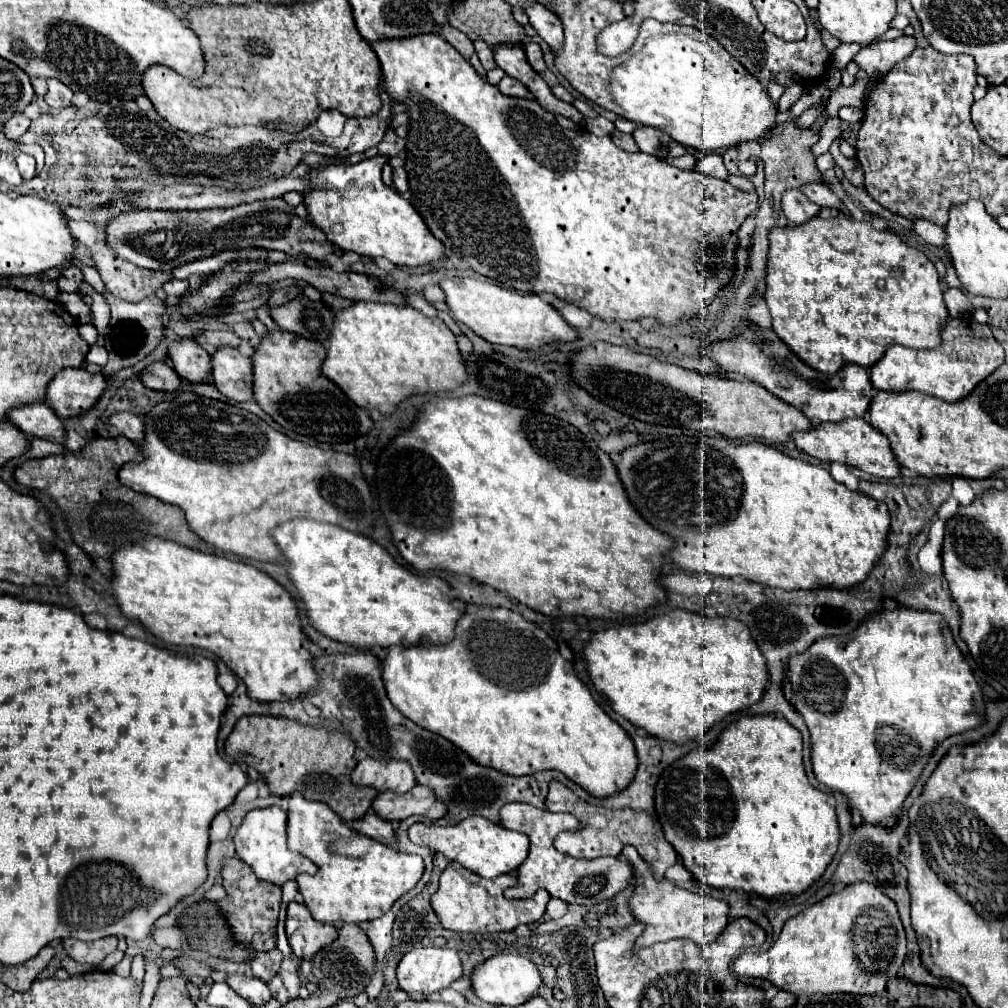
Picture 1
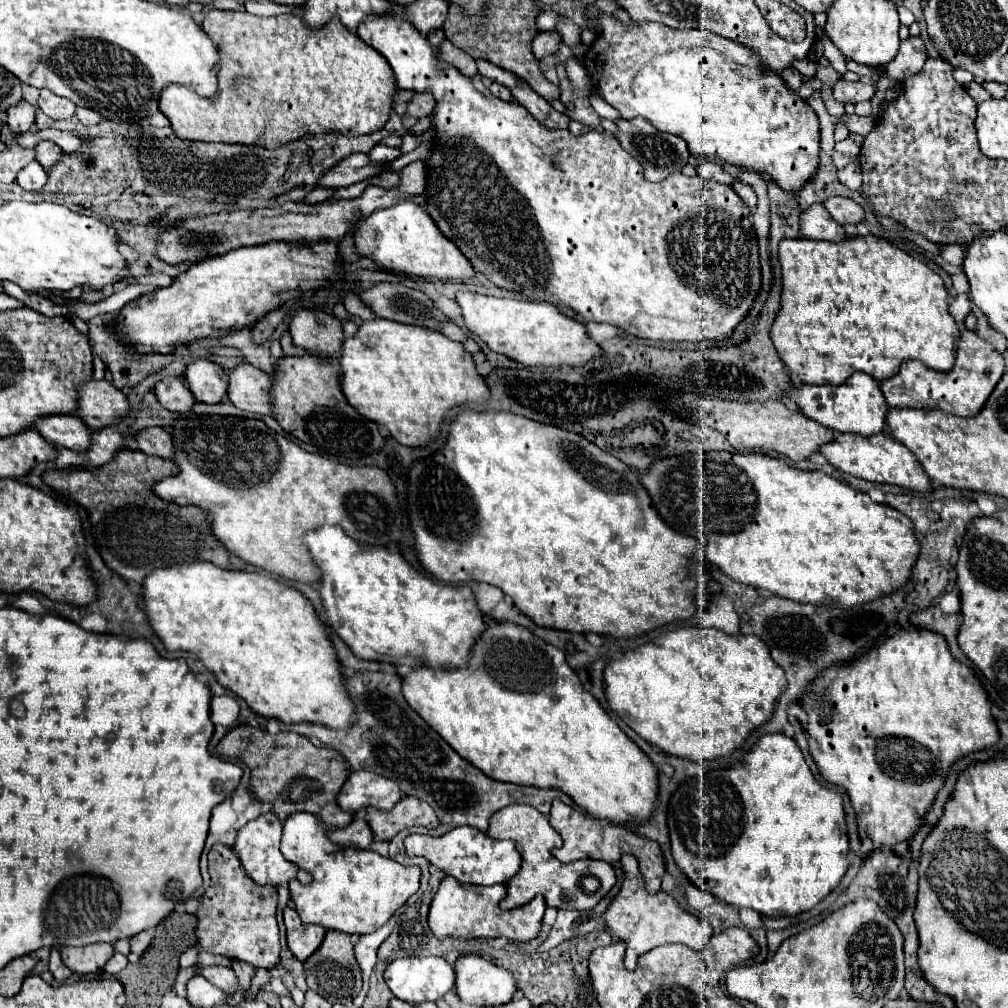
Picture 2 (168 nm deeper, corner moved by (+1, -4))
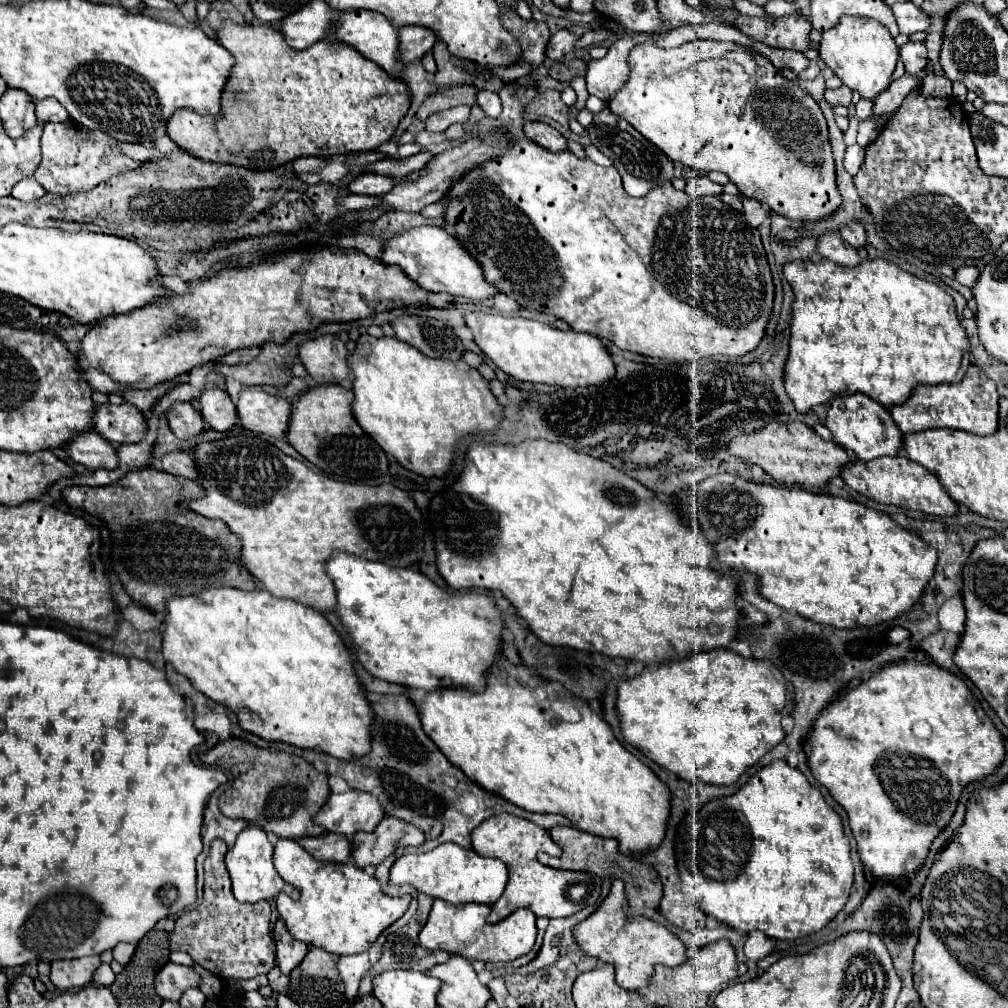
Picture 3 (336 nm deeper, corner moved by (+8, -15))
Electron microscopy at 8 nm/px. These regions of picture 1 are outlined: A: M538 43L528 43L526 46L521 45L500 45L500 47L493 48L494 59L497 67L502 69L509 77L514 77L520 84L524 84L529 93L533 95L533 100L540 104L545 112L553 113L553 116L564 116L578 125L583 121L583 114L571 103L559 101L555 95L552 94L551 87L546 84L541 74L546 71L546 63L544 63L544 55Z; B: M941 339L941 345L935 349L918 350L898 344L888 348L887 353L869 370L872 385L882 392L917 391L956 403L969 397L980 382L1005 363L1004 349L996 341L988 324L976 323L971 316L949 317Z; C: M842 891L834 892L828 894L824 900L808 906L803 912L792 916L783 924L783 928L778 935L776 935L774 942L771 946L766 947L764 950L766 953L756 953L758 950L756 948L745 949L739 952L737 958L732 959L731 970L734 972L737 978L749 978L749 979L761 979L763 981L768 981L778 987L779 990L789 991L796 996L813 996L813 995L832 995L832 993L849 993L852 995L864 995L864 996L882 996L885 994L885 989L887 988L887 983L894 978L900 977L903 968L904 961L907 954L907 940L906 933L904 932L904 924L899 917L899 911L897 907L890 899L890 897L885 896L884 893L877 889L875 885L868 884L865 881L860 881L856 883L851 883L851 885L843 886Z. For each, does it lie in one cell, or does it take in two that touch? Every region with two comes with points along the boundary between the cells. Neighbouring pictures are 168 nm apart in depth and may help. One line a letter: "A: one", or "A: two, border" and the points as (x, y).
A: two, border (523, 47), (527, 62), (540, 74)
B: one
C: one

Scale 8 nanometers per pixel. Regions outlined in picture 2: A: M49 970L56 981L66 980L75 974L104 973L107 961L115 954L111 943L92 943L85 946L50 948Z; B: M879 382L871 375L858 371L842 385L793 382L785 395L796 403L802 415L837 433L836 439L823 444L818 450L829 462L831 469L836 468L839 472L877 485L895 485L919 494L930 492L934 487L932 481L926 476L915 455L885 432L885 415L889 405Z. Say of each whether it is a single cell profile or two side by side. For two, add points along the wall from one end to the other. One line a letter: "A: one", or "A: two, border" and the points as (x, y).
A: two, border (59, 947), (62, 962), (72, 972)
B: two, border (884, 432), (876, 432), (866, 436), (856, 432), (837, 433)

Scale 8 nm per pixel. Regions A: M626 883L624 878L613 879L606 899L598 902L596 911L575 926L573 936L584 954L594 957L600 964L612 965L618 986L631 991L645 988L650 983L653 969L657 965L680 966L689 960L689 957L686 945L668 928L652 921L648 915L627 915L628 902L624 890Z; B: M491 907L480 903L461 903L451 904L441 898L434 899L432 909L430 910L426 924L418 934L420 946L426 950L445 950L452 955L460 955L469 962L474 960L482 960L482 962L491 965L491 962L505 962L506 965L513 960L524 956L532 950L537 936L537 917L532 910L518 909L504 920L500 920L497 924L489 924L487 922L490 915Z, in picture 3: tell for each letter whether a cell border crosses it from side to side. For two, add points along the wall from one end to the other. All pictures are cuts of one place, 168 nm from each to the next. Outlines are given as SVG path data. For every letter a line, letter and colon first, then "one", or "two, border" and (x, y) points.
A: one
B: one

